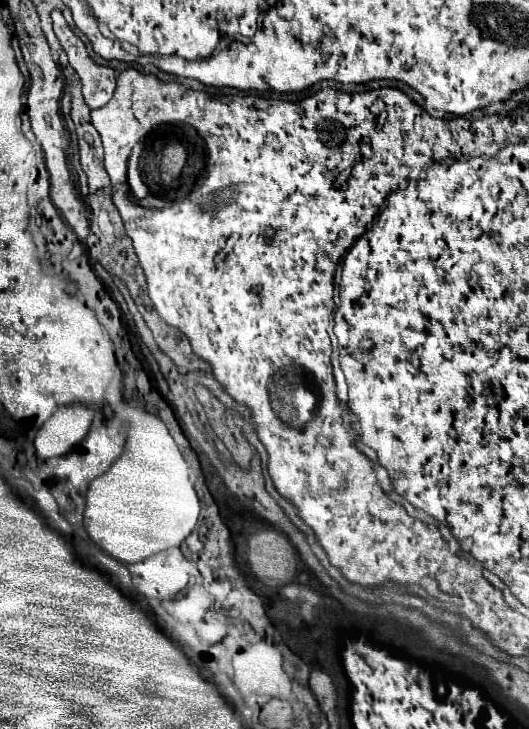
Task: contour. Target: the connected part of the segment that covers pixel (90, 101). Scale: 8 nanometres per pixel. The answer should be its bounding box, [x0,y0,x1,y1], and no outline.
[82,91,114,109]

